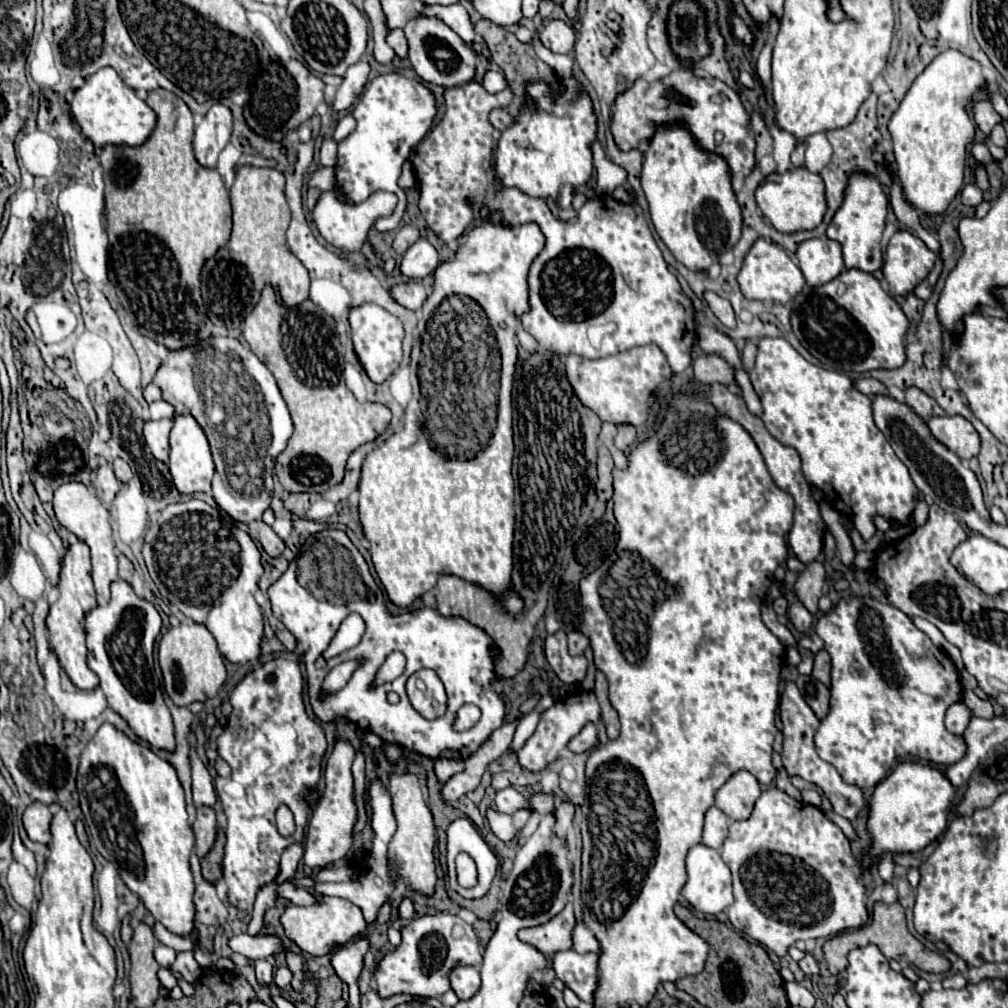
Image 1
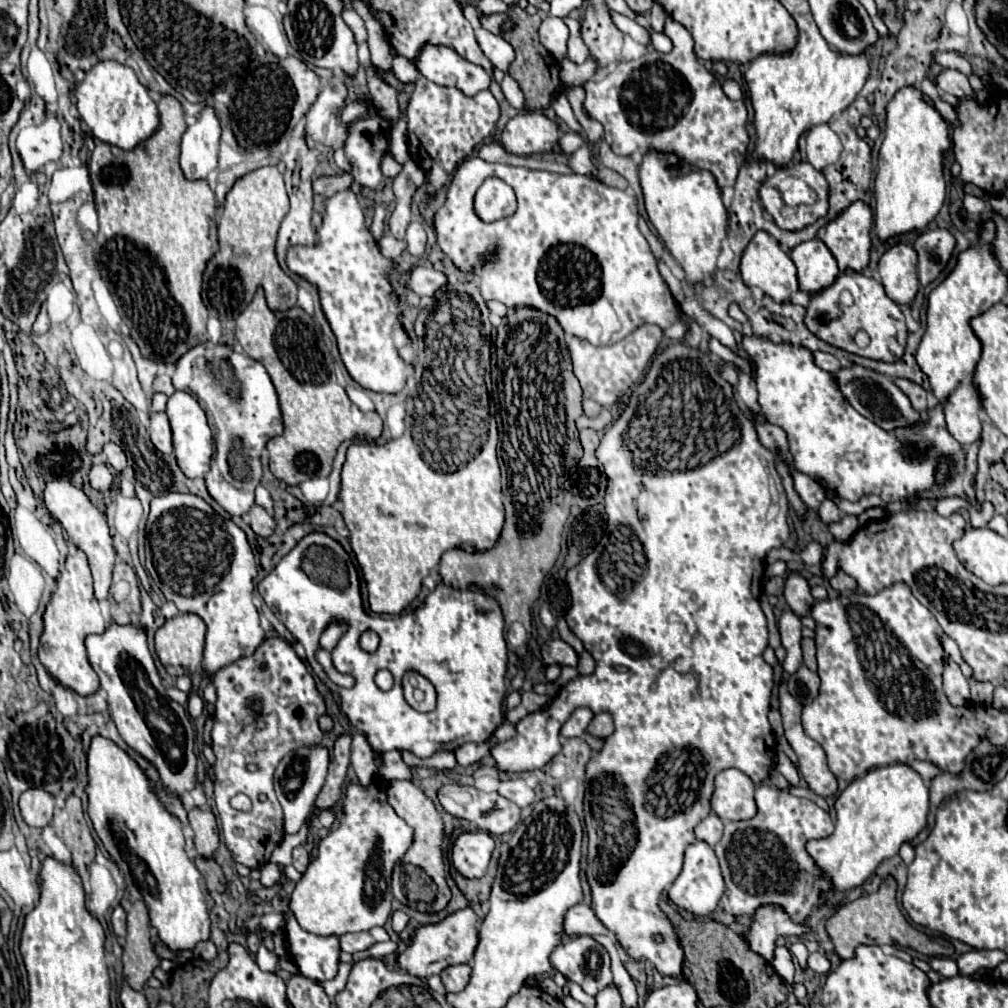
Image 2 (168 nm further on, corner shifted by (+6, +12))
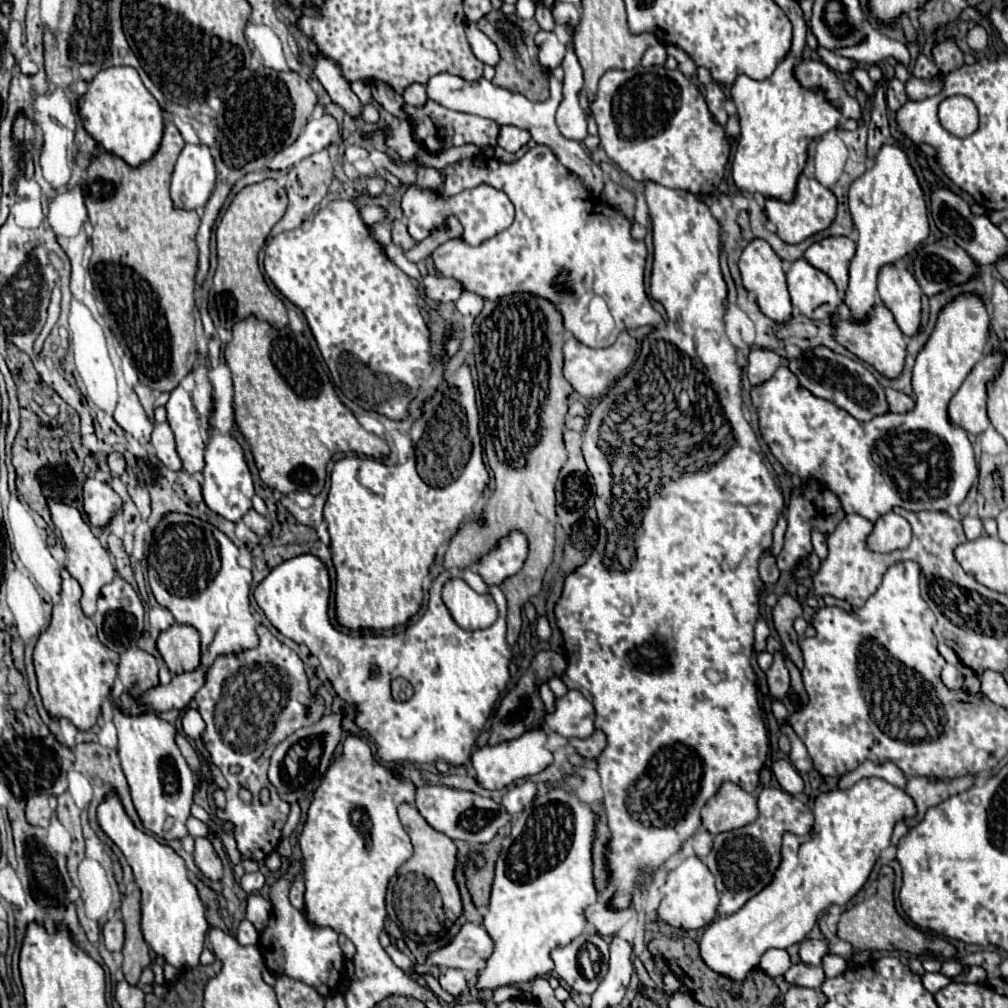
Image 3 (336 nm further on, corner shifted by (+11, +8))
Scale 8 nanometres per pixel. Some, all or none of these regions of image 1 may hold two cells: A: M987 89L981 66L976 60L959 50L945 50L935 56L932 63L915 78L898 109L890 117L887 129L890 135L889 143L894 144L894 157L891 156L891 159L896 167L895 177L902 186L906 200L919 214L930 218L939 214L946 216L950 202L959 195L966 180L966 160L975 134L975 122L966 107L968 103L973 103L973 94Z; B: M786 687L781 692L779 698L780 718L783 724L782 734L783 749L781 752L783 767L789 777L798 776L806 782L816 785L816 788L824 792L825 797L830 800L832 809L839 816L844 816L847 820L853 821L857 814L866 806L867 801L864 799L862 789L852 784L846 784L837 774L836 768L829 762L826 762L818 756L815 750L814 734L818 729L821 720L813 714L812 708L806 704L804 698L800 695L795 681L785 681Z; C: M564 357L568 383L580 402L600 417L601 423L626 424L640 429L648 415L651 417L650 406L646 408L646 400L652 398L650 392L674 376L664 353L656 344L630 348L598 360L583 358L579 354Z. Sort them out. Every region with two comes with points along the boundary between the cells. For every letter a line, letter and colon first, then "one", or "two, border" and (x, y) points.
A: one
B: one
C: one

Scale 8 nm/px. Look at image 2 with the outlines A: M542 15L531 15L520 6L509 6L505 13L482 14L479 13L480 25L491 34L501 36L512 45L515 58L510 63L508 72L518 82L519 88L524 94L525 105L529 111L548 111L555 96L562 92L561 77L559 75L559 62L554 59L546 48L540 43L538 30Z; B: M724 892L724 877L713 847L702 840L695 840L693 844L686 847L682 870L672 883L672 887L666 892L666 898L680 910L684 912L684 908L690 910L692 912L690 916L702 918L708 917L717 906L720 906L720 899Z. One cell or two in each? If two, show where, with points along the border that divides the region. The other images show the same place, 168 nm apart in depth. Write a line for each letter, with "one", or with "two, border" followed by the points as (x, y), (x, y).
A: one
B: one

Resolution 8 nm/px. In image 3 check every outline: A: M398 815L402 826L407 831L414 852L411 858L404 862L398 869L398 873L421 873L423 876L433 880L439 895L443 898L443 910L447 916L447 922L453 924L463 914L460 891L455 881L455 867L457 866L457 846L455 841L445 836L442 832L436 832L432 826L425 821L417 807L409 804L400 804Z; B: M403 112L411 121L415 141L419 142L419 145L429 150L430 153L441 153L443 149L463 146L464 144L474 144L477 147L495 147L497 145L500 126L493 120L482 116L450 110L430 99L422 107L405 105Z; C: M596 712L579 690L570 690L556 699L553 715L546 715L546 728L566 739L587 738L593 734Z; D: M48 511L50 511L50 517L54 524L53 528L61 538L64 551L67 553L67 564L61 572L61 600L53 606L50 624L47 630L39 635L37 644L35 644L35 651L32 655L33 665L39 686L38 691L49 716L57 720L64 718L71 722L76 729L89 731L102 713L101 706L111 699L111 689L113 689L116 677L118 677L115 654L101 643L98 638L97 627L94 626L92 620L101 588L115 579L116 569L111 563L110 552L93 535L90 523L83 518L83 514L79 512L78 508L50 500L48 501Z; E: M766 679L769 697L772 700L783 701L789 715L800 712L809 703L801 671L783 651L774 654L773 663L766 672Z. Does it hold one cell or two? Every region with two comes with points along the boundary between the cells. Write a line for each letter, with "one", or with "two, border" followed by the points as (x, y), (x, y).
A: one
B: one
C: one
D: two, border (66, 568), (66, 571), (76, 581), (81, 590), (80, 608), (91, 618)
E: two, border (785, 656), (783, 663), (789, 675), (789, 687), (782, 698), (783, 700)

